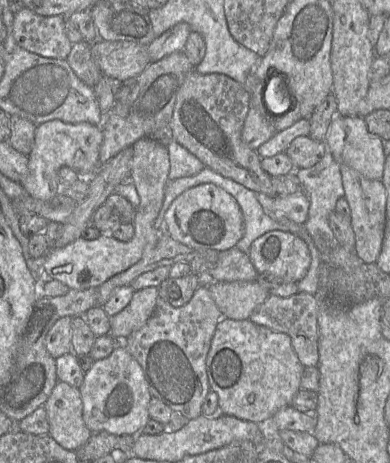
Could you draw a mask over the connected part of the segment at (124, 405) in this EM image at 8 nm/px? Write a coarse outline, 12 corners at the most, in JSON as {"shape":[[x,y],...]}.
{"shape":[[123,344],[79,392],[92,433],[137,435],[150,419],[143,370]]}

